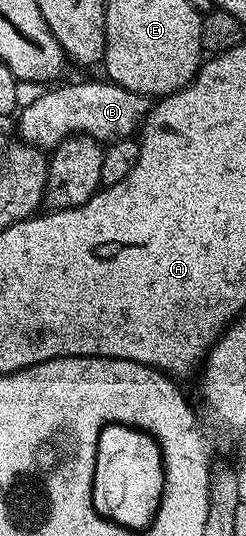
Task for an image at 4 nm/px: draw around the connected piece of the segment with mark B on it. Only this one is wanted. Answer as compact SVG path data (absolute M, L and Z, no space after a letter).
M64 82L62 85L44 90L37 101L18 112L18 115L20 114L18 138L40 149L54 149L61 141L76 133L89 134L104 145L118 139L132 138L140 130L147 112L151 110L152 100L124 87L118 87L113 82L102 82Z

